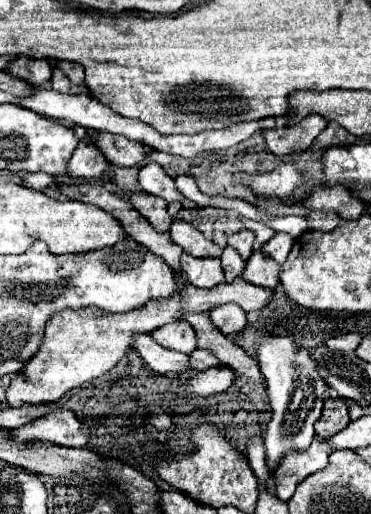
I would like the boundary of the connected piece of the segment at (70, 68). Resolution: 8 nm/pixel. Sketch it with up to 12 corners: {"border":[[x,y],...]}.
{"border":[[55,61],[73,85],[83,83],[83,67],[69,61]]}

